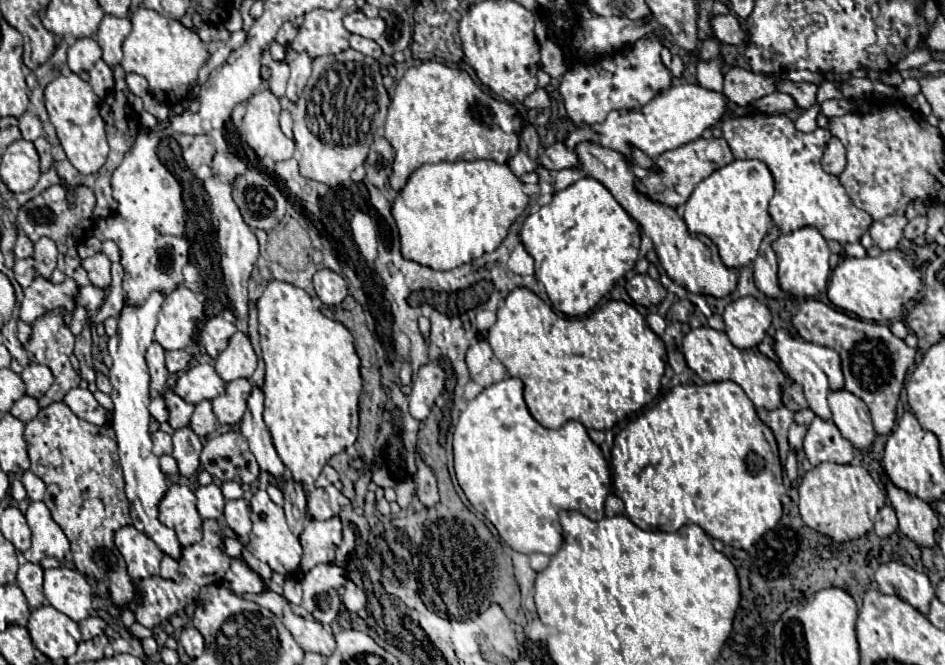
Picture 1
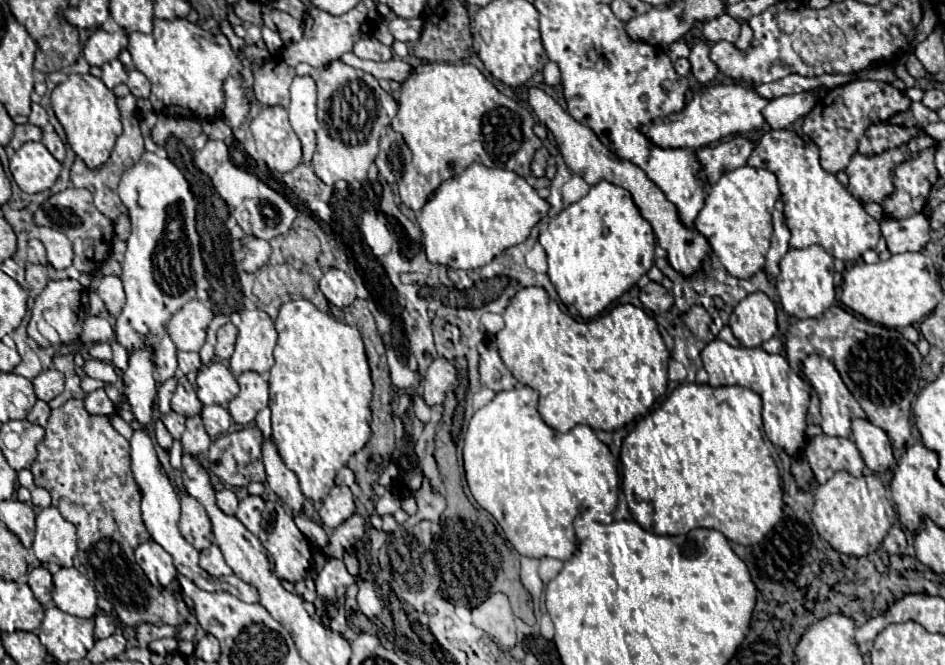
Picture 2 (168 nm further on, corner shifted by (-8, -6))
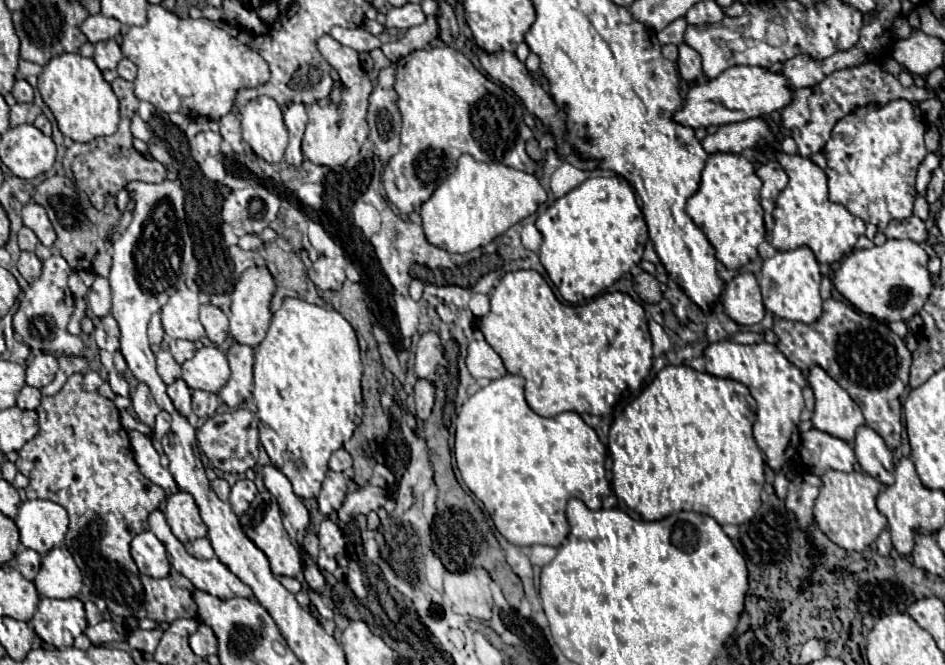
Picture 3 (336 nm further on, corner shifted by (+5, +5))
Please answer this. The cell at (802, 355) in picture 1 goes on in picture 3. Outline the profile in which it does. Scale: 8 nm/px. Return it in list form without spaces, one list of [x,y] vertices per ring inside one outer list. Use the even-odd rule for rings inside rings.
[[[811,366],[807,380],[815,392],[813,426],[831,436],[853,442],[855,428],[865,424],[861,408],[821,366]]]

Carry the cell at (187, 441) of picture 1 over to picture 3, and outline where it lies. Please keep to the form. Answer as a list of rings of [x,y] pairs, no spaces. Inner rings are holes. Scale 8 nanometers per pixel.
[[[177,380],[175,384],[167,386],[167,394],[173,400],[175,410],[181,416],[189,418],[189,414],[191,414],[191,390],[187,388],[187,384],[183,384],[183,380]]]

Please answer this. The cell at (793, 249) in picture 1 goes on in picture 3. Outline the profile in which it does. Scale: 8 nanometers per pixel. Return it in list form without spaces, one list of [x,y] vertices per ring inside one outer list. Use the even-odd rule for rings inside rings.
[[[801,246],[795,250],[779,250],[771,258],[763,262],[761,270],[761,294],[763,294],[763,304],[769,312],[773,312],[777,318],[787,318],[787,320],[799,320],[805,324],[811,324],[811,320],[817,320],[821,316],[821,296],[819,296],[819,282],[821,282],[821,272],[819,272],[819,262],[811,248]]]

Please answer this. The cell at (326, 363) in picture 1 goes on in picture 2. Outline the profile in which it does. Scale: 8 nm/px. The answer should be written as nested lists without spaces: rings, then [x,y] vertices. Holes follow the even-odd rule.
[[[298,299],[282,305],[276,319],[278,343],[274,349],[274,367],[270,369],[270,411],[272,411],[272,439],[278,455],[300,481],[304,497],[322,501],[334,487],[336,473],[348,459],[360,451],[370,437],[370,401],[372,379],[364,351],[362,337],[356,327],[336,321],[332,315],[318,311],[310,301]]]

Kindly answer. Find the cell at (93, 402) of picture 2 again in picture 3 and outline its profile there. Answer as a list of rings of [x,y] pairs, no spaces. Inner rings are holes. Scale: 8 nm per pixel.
[[[87,372],[85,378],[83,378],[83,388],[87,392],[95,392],[101,384],[103,384],[103,380],[101,380],[101,376],[97,372]]]

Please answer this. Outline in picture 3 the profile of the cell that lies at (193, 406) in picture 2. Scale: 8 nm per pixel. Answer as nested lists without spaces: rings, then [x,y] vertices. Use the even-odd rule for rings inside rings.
[[[163,348],[163,350],[157,354],[157,372],[159,372],[161,380],[163,380],[167,386],[181,378],[181,366],[173,360],[173,356],[169,354],[167,348]]]

